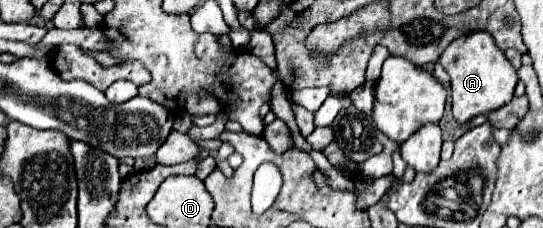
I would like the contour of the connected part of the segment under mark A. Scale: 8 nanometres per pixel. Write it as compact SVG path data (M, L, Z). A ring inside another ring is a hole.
M475 31L461 39L455 39L439 57L439 63L449 73L453 117L457 123L467 123L469 119L491 113L513 99L517 85L517 71L505 57L505 53L495 45L487 31Z

